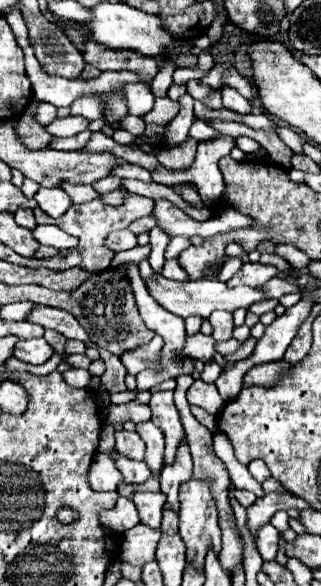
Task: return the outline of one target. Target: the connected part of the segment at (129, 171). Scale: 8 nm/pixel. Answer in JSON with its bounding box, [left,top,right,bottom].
[113,160,153,182]

